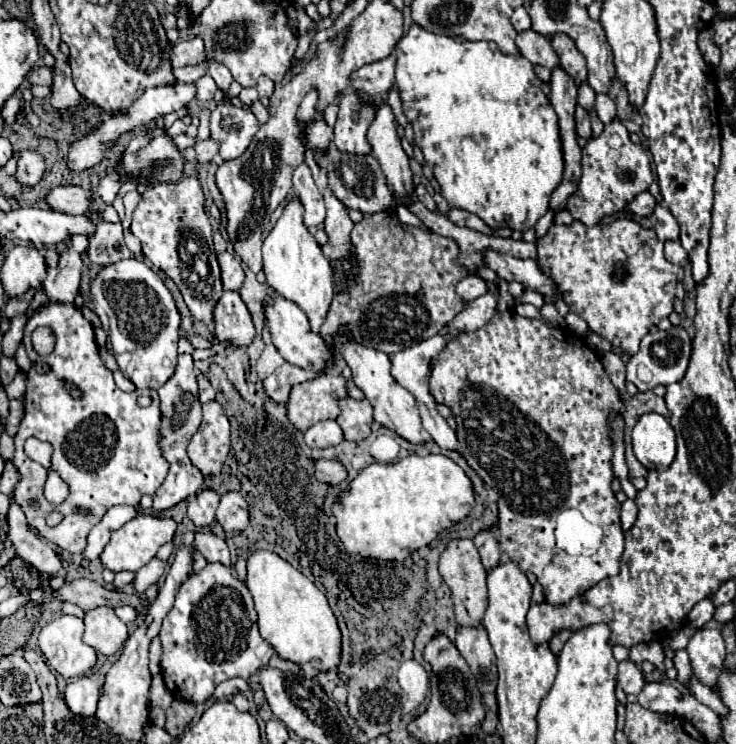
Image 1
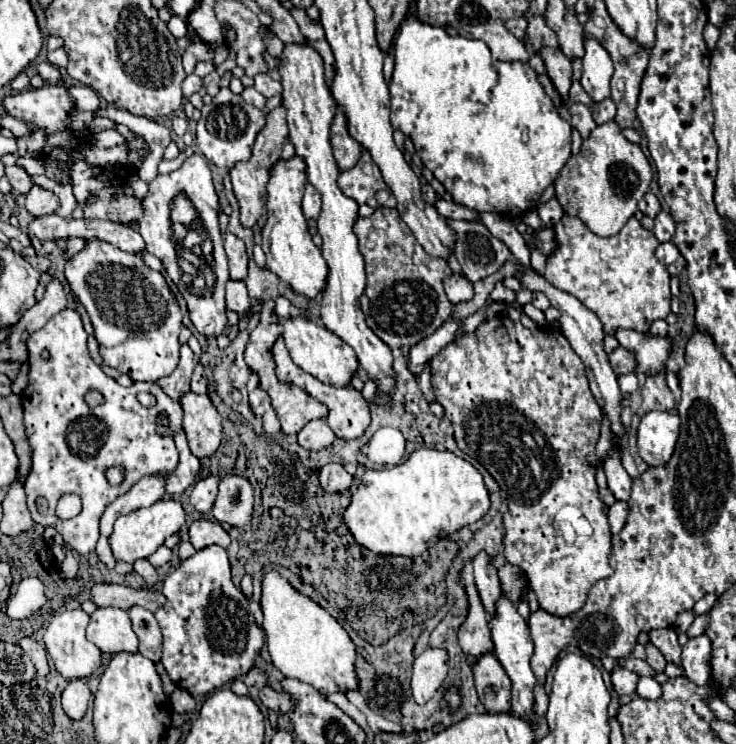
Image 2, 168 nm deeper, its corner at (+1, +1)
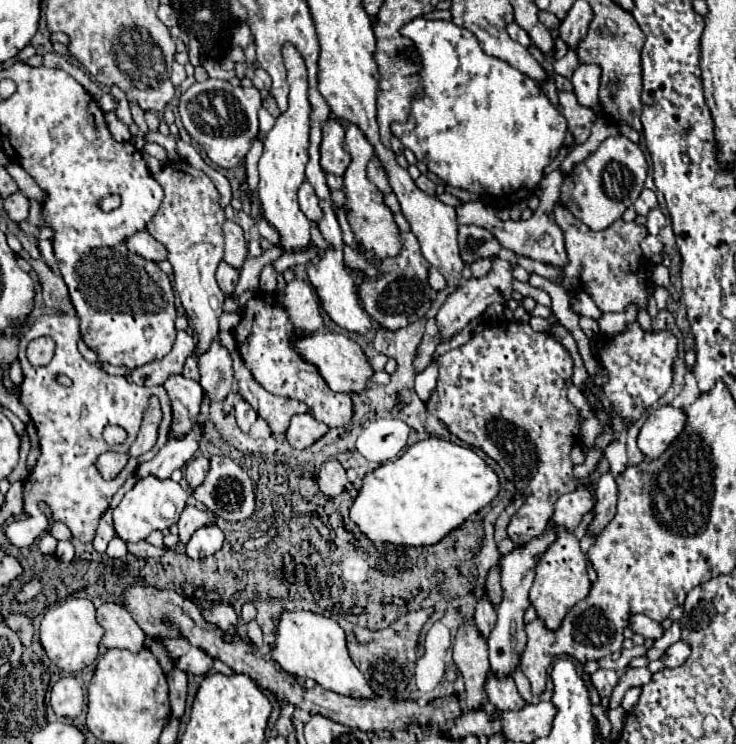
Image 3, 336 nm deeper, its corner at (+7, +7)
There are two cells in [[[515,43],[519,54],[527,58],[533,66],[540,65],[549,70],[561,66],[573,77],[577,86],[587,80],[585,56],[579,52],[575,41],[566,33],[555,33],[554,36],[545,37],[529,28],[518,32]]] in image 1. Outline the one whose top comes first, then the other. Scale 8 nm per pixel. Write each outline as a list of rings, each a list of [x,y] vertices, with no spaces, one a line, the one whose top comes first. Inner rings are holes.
[[[529,28],[518,32],[515,43],[519,48],[519,54],[527,58],[533,66],[540,65],[549,70],[559,66],[559,57],[551,45],[550,37]]]
[[[555,33],[550,37],[551,45],[559,57],[559,66],[564,69],[568,75],[575,80],[575,84],[579,86],[581,82],[585,82],[588,76],[585,56],[579,52],[575,45],[575,41],[571,40],[566,33]]]

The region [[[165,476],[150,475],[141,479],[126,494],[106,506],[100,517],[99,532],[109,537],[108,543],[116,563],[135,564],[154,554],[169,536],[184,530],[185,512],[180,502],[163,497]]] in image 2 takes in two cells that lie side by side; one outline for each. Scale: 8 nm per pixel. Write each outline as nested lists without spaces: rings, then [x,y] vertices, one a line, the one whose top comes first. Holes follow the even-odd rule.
[[[162,475],[146,476],[145,479],[141,479],[137,484],[134,484],[129,492],[121,494],[114,502],[106,506],[99,521],[101,536],[110,536],[114,524],[120,516],[127,516],[139,508],[147,508],[152,506],[154,502],[163,499],[164,481],[165,476]]]
[[[160,499],[147,508],[139,508],[132,514],[120,516],[114,524],[108,543],[116,563],[135,564],[154,554],[169,536],[184,530],[185,512],[180,502],[174,499]]]

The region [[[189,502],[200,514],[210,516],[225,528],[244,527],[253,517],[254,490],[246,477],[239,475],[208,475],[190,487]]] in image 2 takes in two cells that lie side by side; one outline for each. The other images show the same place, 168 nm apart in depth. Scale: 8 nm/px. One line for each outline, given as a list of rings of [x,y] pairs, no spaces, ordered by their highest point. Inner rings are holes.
[[[223,475],[219,479],[218,497],[210,518],[225,528],[244,527],[253,517],[254,490],[246,477]]]
[[[208,475],[207,478],[197,480],[195,485],[190,487],[189,502],[200,514],[210,516],[218,497],[219,479],[218,475]]]

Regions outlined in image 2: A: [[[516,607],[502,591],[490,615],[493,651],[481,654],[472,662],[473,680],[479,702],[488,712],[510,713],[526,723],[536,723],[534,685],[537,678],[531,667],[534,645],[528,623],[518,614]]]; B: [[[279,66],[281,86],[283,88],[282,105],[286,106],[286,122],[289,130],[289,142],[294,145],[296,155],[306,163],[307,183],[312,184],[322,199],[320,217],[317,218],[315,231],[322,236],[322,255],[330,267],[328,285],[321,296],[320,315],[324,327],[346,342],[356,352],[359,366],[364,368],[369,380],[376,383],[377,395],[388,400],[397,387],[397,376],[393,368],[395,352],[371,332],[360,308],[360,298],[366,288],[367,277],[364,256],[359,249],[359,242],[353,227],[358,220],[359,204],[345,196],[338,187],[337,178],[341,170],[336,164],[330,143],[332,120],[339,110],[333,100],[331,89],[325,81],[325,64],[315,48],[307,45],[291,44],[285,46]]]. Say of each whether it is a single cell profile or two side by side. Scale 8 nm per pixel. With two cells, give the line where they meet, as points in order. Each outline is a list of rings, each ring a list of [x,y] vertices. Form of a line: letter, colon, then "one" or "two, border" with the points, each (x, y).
A: two, border (493, 651), (495, 658), (510, 681), (509, 712)
B: one

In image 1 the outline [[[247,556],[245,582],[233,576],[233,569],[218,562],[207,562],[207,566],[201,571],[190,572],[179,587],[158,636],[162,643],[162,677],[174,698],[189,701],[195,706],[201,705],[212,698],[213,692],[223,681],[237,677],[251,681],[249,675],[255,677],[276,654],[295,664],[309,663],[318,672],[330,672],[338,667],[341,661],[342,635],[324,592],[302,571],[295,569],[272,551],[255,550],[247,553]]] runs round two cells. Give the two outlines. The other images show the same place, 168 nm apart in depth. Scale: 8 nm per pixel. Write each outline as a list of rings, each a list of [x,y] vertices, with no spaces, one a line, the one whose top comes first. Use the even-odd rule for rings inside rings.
[[[255,550],[247,553],[246,583],[254,600],[261,637],[281,659],[309,663],[318,672],[336,670],[341,661],[342,635],[327,596],[302,571],[276,553]]]
[[[218,562],[209,563],[189,577],[179,587],[178,593],[167,616],[164,617],[158,638],[162,643],[160,669],[165,686],[176,699],[183,699],[195,706],[212,698],[215,689],[228,679],[241,677],[251,681],[249,675],[257,675],[261,668],[268,666],[269,660],[276,655],[273,646],[261,637],[258,616],[251,593],[246,583],[234,577],[233,569]]]

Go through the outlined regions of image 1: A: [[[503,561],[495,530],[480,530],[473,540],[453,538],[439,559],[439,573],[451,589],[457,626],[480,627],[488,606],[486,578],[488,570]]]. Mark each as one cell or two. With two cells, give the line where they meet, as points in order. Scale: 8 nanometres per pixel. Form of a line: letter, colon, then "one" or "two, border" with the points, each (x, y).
A: two, border (472, 540), (480, 556), (480, 562), (487, 570)

